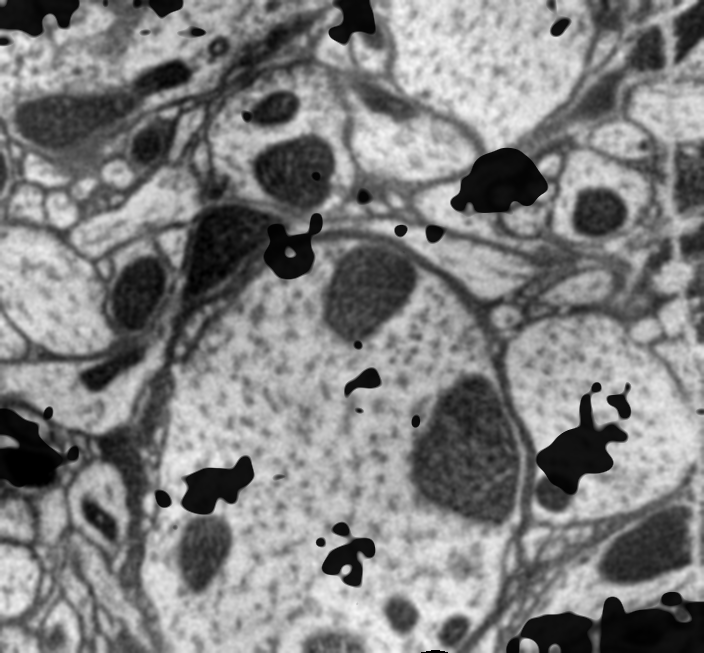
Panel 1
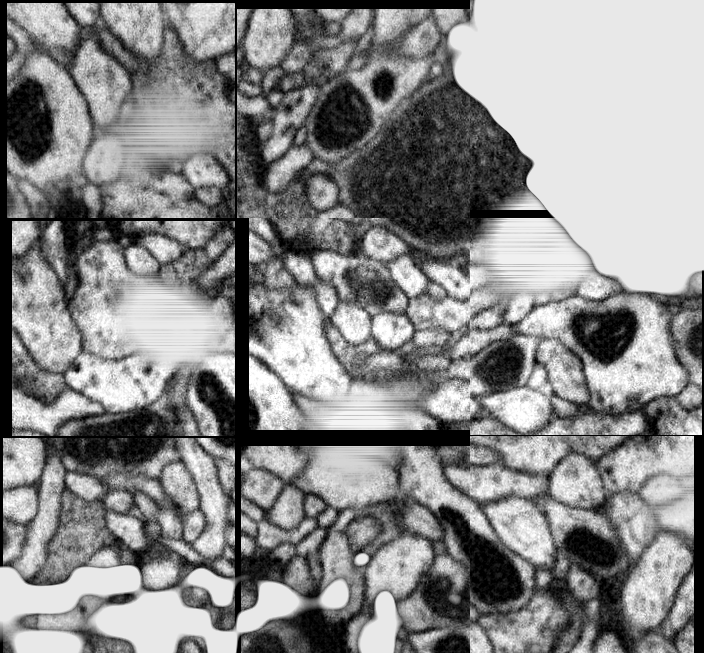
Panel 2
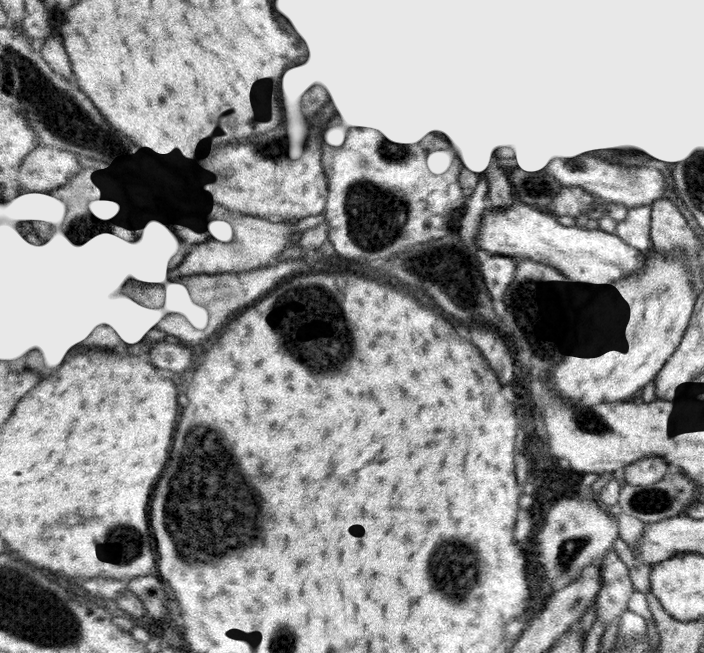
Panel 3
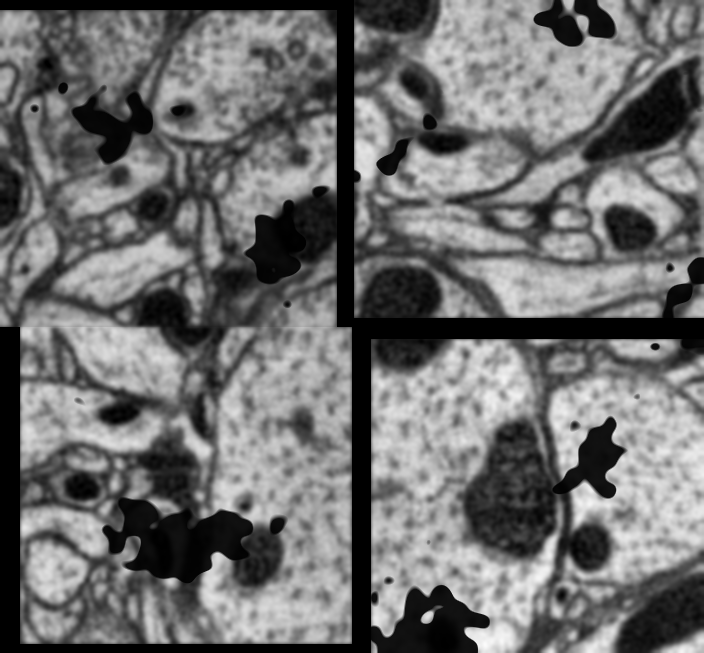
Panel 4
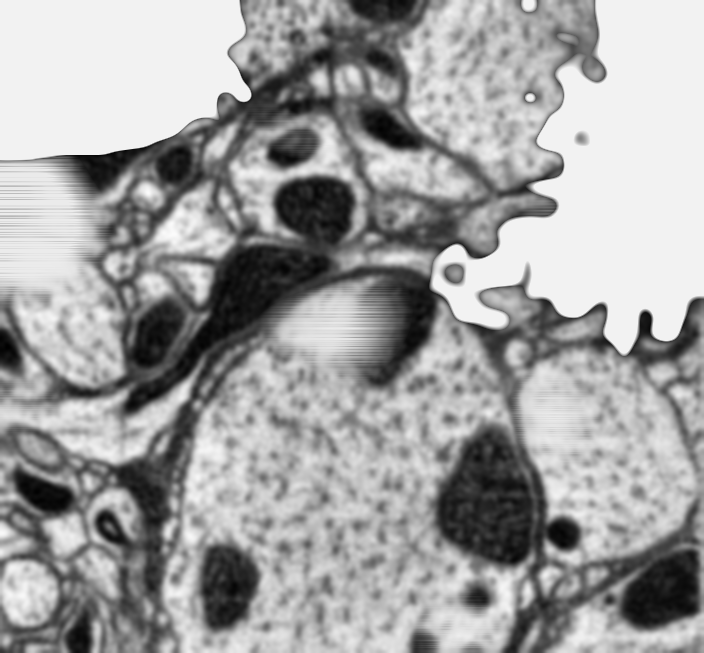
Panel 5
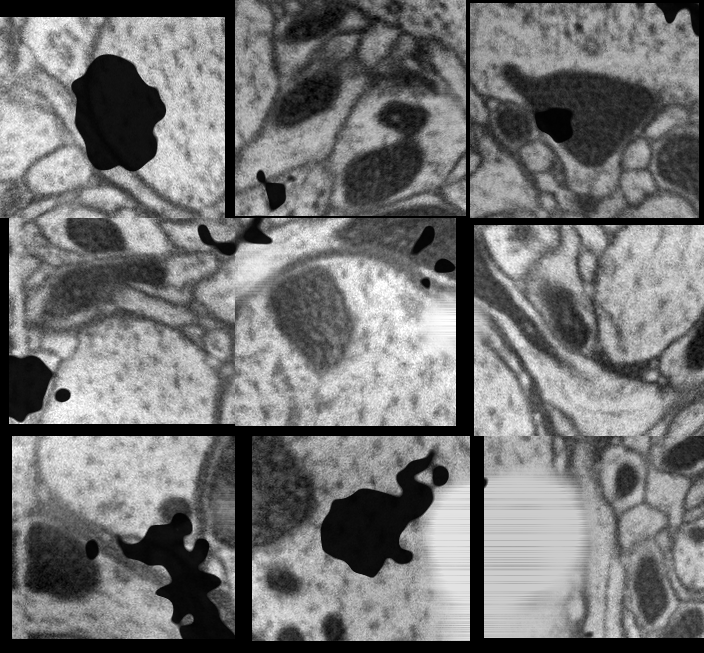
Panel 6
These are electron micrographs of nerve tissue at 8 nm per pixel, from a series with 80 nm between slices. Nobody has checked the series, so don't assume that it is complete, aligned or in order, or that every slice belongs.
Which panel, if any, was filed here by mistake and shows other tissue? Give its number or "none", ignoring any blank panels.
2

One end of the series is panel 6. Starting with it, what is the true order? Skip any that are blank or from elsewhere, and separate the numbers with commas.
6, 5, 1, 3, 4

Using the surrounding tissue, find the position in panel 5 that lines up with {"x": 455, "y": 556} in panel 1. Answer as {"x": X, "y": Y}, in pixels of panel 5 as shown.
{"x": 474, "y": 586}

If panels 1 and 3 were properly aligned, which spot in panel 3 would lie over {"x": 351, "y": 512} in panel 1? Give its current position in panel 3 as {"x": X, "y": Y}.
{"x": 322, "y": 552}

